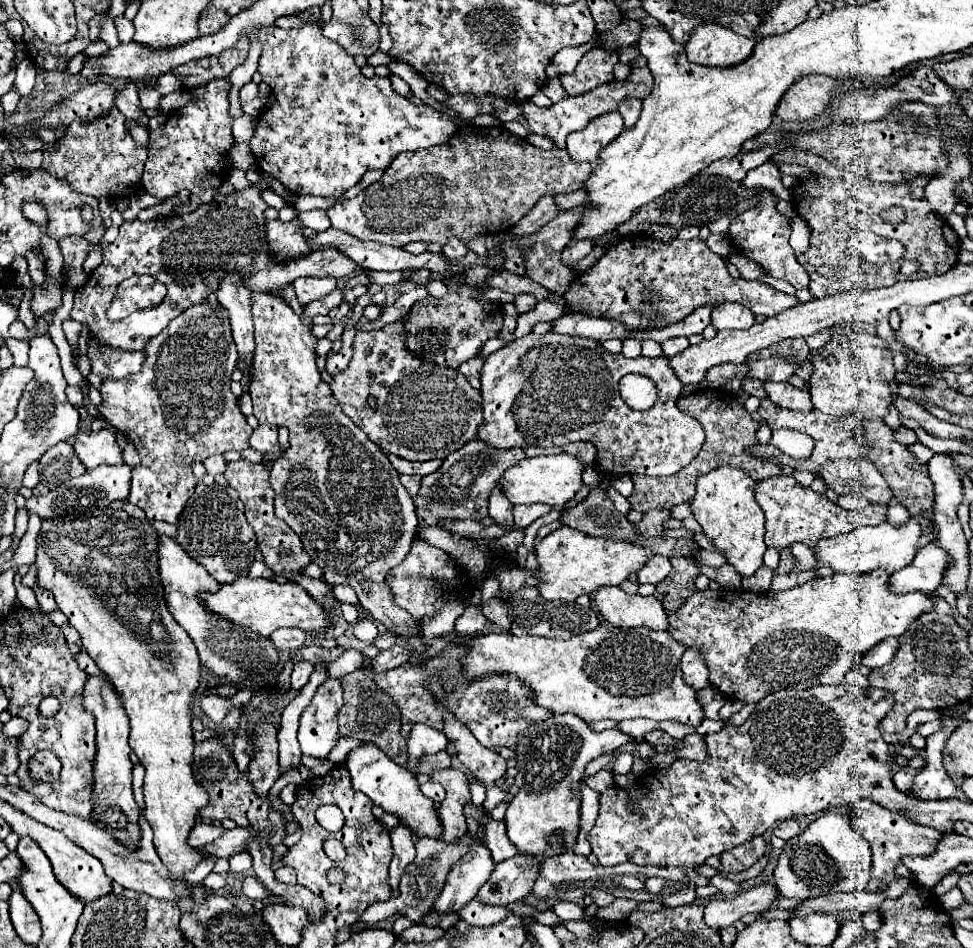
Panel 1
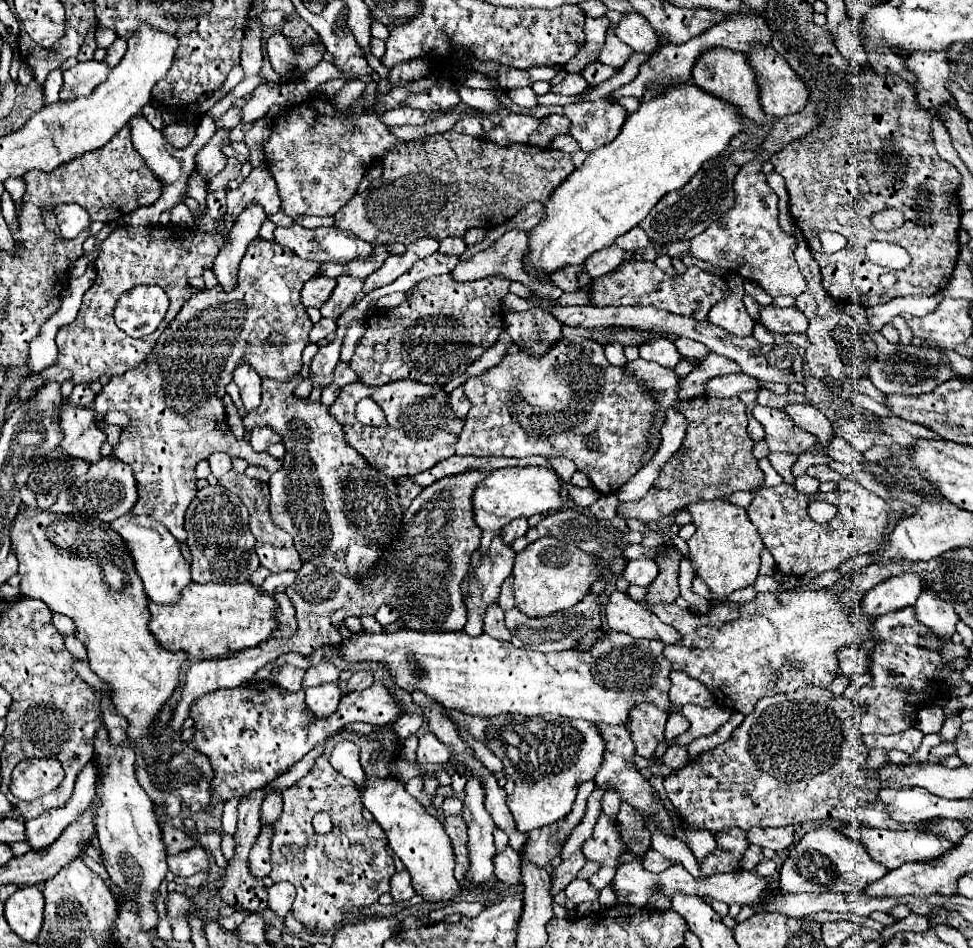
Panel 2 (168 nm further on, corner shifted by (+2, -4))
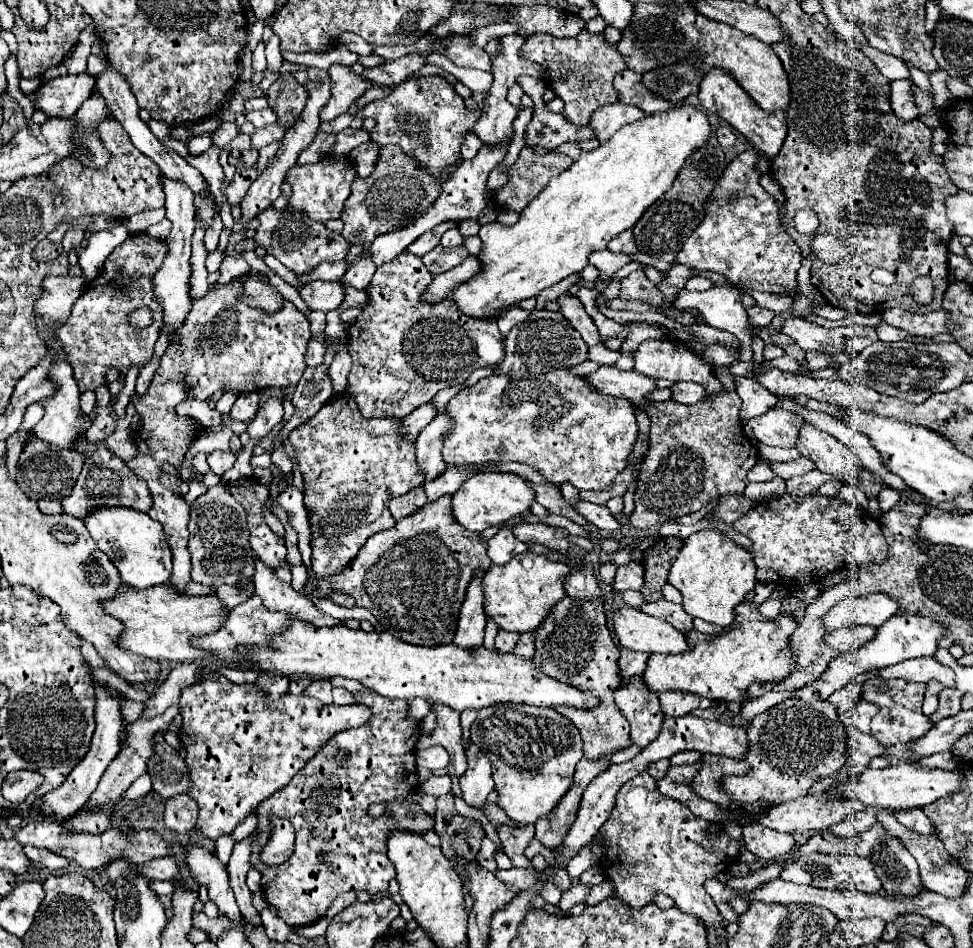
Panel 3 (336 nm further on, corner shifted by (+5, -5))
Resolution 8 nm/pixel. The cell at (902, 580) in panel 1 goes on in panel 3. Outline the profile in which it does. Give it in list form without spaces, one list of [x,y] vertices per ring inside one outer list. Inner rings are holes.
[[[874,592],[868,596],[854,598],[854,600],[838,602],[824,616],[824,626],[828,630],[858,626],[858,624],[882,626],[890,616],[894,616],[898,612],[898,608],[900,608],[900,604],[894,596],[884,594],[884,592]]]

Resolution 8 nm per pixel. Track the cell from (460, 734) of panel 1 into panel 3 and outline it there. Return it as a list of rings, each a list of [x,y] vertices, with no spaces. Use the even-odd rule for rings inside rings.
[[[500,824],[500,826],[496,826],[496,832],[498,832],[498,838],[502,842],[502,850],[510,856],[512,864],[520,866],[520,868],[534,870],[532,860],[526,858],[526,854],[524,854],[524,850],[528,848],[528,844],[534,838],[534,826],[516,828],[516,826],[508,826],[508,824]]]

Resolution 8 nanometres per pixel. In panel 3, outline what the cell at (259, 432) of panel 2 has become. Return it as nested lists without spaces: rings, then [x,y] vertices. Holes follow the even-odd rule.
[[[272,398],[268,400],[260,410],[258,414],[254,416],[254,420],[248,424],[248,434],[250,438],[254,440],[262,440],[264,436],[268,436],[276,426],[282,424],[282,416],[284,416],[284,410],[282,410],[282,402]]]

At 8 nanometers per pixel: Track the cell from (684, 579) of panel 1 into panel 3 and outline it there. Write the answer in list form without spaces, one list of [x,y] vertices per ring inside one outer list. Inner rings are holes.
[[[658,538],[652,548],[644,552],[644,586],[640,588],[644,602],[658,602],[662,598],[662,588],[668,582],[668,572],[676,560],[682,540],[678,538]]]

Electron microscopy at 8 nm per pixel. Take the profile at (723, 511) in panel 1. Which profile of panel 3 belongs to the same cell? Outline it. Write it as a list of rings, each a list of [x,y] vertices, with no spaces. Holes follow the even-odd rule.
[[[702,530],[684,542],[670,568],[668,582],[684,594],[682,606],[690,616],[726,628],[734,620],[734,608],[756,584],[756,564],[752,554],[732,542],[722,530]]]

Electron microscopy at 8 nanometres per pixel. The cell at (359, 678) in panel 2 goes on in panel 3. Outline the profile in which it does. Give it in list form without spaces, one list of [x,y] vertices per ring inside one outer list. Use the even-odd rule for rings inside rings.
[[[340,686],[340,688],[334,688],[332,694],[334,694],[334,704],[346,706],[346,704],[352,704],[352,702],[354,702],[354,694],[348,692],[348,690],[342,688],[342,686]]]

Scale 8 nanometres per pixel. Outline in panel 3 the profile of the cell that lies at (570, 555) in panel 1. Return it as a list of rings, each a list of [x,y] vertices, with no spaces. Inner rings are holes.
[[[516,554],[508,564],[492,564],[484,576],[484,610],[498,624],[498,628],[508,632],[530,632],[536,630],[552,612],[556,602],[566,596],[564,582],[572,568],[564,562],[552,562],[540,554]]]

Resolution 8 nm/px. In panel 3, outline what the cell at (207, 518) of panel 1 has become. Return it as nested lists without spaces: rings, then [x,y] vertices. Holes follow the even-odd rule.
[[[220,482],[212,486],[206,494],[198,496],[190,510],[190,540],[188,550],[192,554],[192,580],[210,586],[212,590],[220,586],[238,586],[240,580],[252,578],[254,574],[254,552],[250,550],[250,534],[246,524],[246,512],[240,502],[228,492],[226,484]]]

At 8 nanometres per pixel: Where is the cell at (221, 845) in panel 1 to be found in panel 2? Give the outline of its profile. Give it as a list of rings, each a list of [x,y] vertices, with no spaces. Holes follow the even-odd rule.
[[[191,847],[179,855],[167,855],[167,867],[173,875],[189,877],[209,869],[209,857],[203,847]]]

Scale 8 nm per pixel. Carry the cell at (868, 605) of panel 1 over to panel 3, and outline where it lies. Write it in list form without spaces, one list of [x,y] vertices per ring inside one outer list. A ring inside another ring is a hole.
[[[744,600],[736,606],[734,622],[718,636],[706,636],[696,630],[686,632],[688,650],[676,656],[652,654],[644,672],[644,682],[652,692],[682,690],[716,702],[748,702],[748,688],[754,682],[778,684],[796,668],[796,658],[790,648],[790,638],[798,628],[794,614],[780,612],[776,618],[762,618],[754,602]]]

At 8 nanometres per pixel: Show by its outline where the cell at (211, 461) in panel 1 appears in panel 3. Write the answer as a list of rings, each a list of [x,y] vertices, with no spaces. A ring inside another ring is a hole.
[[[216,450],[212,454],[208,454],[208,466],[214,474],[222,476],[226,470],[230,470],[234,466],[234,460],[236,460],[236,454],[234,452],[222,452],[222,450]]]

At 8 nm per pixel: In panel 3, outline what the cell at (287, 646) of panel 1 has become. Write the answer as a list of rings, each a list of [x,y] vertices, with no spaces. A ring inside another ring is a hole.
[[[256,560],[256,572],[252,576],[256,594],[262,598],[262,604],[274,612],[286,612],[304,622],[312,622],[314,626],[338,626],[340,620],[322,614],[312,600],[292,590],[290,584],[278,580],[272,570],[268,570],[260,560]]]

